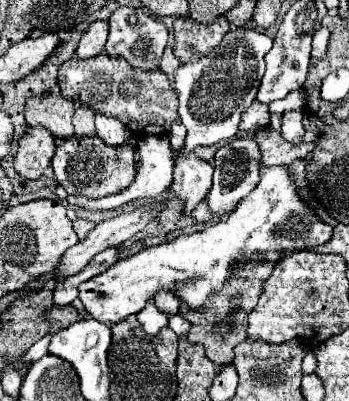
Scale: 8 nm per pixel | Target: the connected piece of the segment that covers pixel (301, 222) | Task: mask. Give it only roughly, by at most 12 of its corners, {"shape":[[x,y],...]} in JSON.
{"shape":[[285,166],[215,226],[119,260],[79,286],[115,324],[167,288],[191,308],[239,256],[323,244]]}

